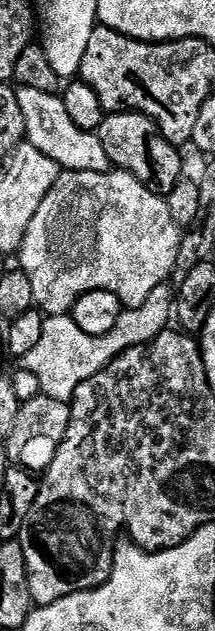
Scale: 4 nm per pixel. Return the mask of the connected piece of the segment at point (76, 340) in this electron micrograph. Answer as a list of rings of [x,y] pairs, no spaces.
[[[168,283],[155,286],[143,306],[125,308],[119,322],[115,322],[115,330],[102,336],[83,334],[83,330],[75,326],[72,315],[50,316],[45,320],[40,341],[23,359],[24,371],[39,378],[39,386],[44,395],[56,400],[72,401],[75,390],[79,390],[83,382],[99,374],[113,359],[127,350],[151,342],[159,333],[170,327],[174,316],[175,292]]]

